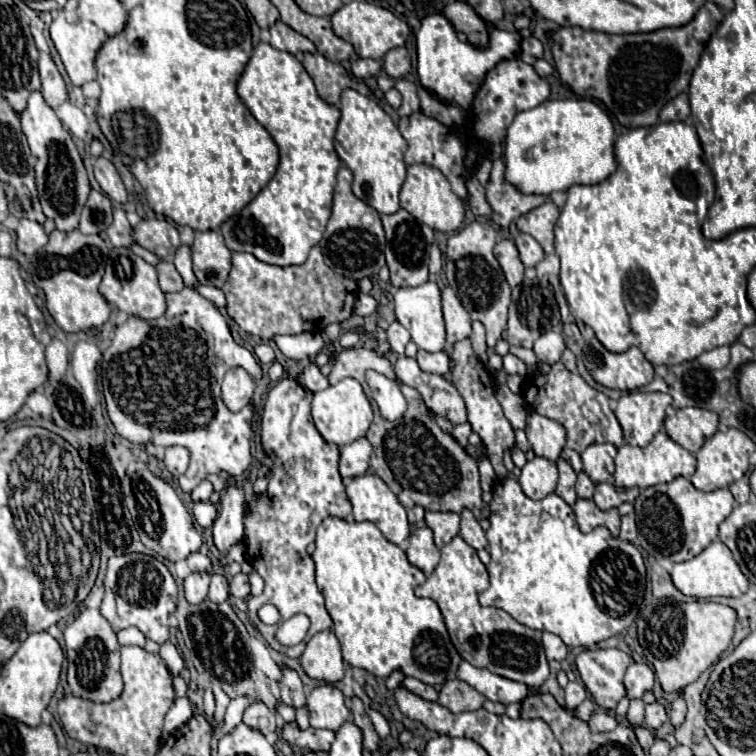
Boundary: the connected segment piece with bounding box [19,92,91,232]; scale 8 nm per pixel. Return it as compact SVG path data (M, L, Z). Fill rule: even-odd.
M33 92L29 96L27 108L19 116L21 116L21 126L27 136L31 154L37 156L35 184L37 184L39 202L43 206L43 214L55 222L57 230L63 230L63 232L75 230L79 226L81 210L91 192L91 184L87 178L83 158L77 150L71 134L59 122L59 118L55 116L55 110L51 106L47 106L41 92Z

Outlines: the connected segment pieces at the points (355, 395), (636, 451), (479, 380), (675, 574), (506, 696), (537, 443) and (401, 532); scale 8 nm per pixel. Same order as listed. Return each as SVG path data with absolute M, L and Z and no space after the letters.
M345 378L345 380L337 382L335 386L325 388L323 392L315 392L313 402L311 402L311 414L313 414L313 422L319 430L319 434L323 436L323 440L337 444L337 446L347 446L347 444L353 444L355 440L363 438L373 420L373 408L369 404L361 384L353 378Z
M663 430L655 434L655 438L645 446L629 446L623 444L615 456L615 486L617 488L649 488L655 484L663 484L663 482L671 482L677 476L691 476L695 472L695 456L691 452L687 452L685 448L681 448L677 442L673 442Z
M461 340L453 346L453 354L451 354L451 382L453 386L459 390L459 394L463 396L463 400L467 402L467 412L469 412L469 424L473 428L475 434L481 436L481 442L485 444L485 454L491 460L497 478L505 478L507 470L503 466L503 454L505 450L513 448L515 444L515 432L509 424L509 420L505 418L501 404L495 398L495 378L491 372L487 372L479 360L475 358L473 350L471 350L471 342L469 340Z
M713 540L699 556L679 562L671 570L671 580L679 592L693 598L715 598L715 596L741 596L747 592L747 578L735 564L729 548L721 540Z
M461 662L457 678L465 680L469 686L473 686L485 698L489 698L493 702L501 702L505 706L511 702L521 702L529 694L529 688L523 682L515 682L515 680L497 676L491 670L471 666L469 662Z
M529 412L525 434L533 446L533 452L553 462L559 458L565 446L563 426L555 424L555 420L549 420L537 412Z
M357 476L355 480L347 482L347 496L353 504L353 516L357 522L373 522L381 534L397 544L397 546L405 546L405 540L409 538L409 522L407 522L407 514L405 508L399 504L399 500L395 500L395 494L387 488L387 484L383 484L383 480L379 480L379 476Z

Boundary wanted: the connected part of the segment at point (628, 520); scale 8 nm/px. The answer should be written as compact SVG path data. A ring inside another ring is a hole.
M632 515L623 516L621 518L621 540L627 540L627 542L633 542L639 535L635 518Z

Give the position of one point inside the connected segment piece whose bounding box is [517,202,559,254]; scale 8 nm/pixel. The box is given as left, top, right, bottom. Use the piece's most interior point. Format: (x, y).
(540, 222)

